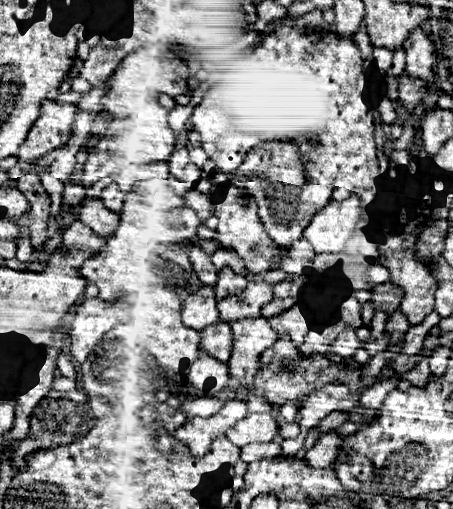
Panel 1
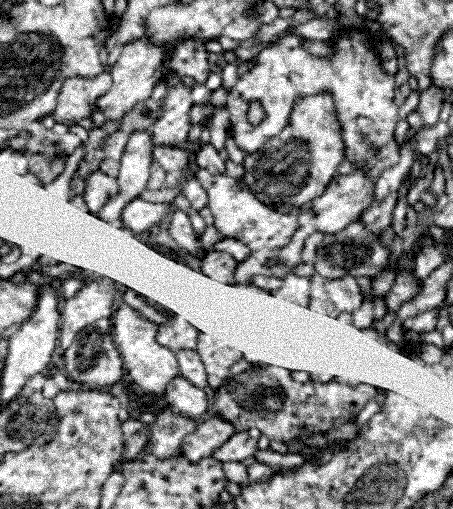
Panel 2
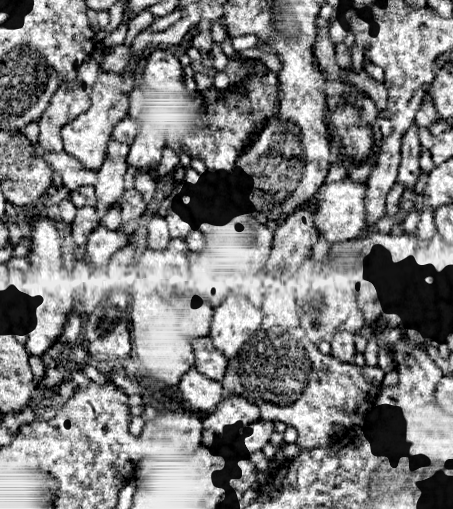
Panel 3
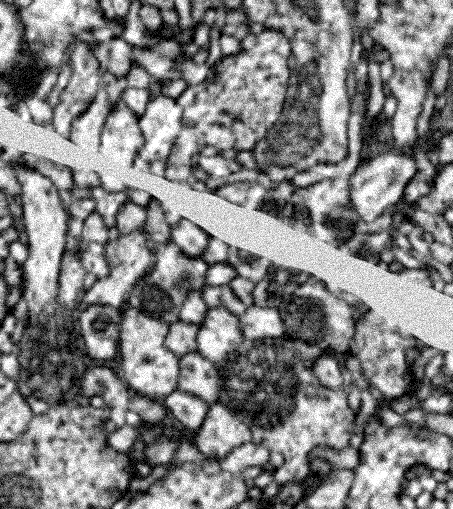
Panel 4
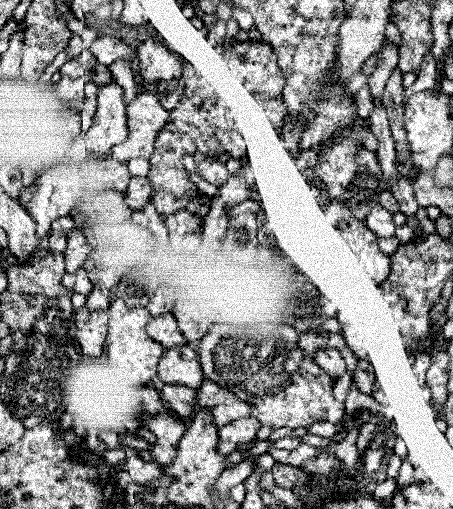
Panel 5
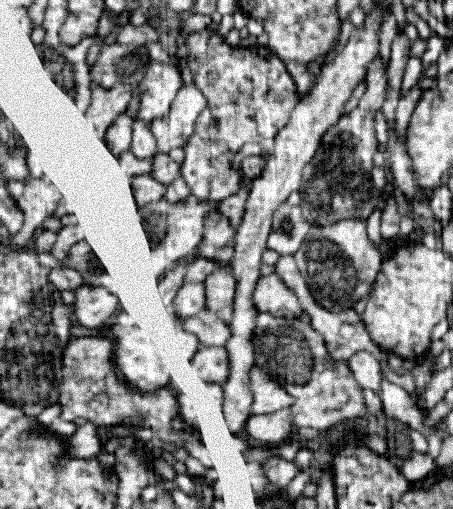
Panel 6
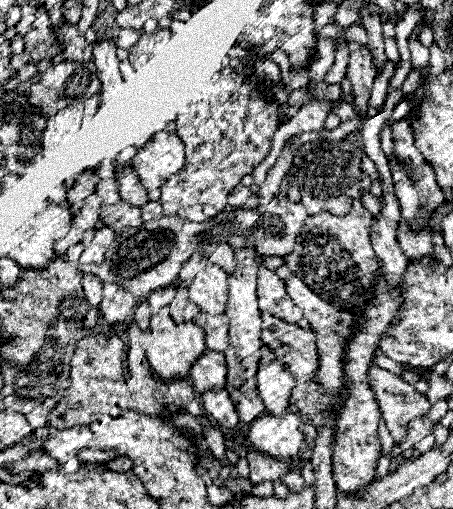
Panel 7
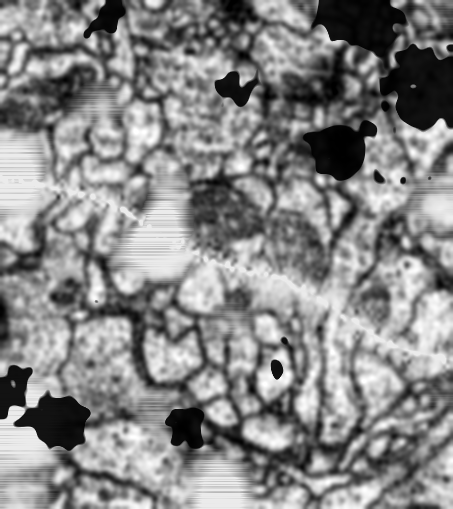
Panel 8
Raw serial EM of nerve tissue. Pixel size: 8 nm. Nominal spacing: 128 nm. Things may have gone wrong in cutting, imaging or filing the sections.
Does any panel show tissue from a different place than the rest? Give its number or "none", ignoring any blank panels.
none

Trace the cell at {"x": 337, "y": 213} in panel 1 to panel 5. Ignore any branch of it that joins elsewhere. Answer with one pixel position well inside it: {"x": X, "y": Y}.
{"x": 430, "y": 131}

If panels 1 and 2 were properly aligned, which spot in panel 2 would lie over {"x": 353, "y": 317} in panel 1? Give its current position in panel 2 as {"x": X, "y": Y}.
{"x": 348, "y": 302}

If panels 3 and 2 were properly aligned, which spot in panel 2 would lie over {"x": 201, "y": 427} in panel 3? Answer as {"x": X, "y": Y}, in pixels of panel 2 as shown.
{"x": 190, "y": 434}

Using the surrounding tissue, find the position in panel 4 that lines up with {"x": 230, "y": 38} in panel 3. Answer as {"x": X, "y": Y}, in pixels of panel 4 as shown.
{"x": 245, "y": 20}

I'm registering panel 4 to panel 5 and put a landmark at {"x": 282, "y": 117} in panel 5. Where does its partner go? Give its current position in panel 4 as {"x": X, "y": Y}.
{"x": 280, "y": 114}

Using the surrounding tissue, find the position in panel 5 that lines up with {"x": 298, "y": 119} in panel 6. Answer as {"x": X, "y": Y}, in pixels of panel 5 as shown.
{"x": 290, "y": 109}

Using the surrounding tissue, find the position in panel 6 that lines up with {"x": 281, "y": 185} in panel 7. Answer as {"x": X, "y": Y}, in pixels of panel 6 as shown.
{"x": 303, "y": 158}

